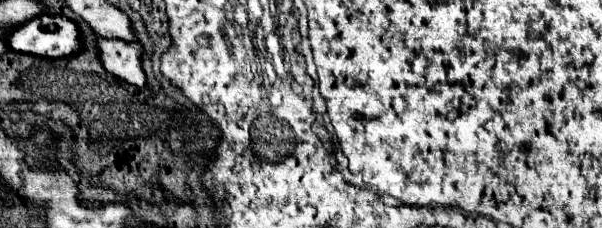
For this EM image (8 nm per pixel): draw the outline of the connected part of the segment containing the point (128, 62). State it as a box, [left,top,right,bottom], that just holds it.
[96,38,146,88]

